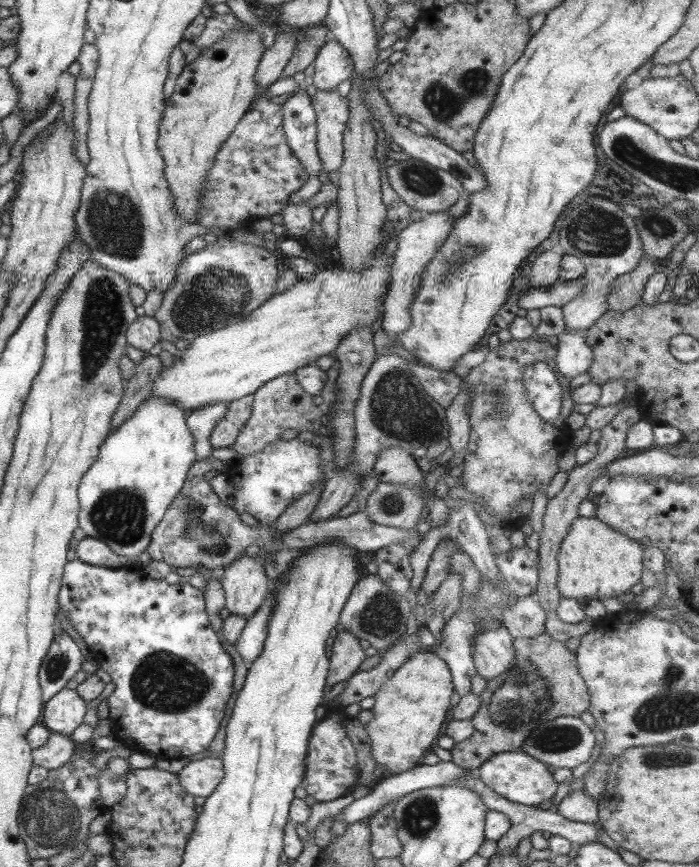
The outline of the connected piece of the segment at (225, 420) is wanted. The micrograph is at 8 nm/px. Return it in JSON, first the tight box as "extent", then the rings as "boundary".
{"extent":[209,395,254,448],"boundary":[[[254,395],[243,396],[229,403],[226,414],[216,423],[209,441],[212,448],[231,448],[251,417]]]}

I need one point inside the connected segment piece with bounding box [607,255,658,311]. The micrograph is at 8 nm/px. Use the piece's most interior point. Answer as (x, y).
(627, 291)

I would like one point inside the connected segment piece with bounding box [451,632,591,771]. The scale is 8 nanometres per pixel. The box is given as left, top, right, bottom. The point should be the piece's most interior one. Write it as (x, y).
(545, 683)

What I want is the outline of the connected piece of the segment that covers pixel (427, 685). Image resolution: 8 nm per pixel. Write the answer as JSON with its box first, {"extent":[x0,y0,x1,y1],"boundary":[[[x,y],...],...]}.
{"extent":[365,651,454,774],"boundary":[[[429,651],[414,653],[382,684],[374,696],[374,716],[365,727],[374,760],[386,774],[400,774],[422,764],[449,721],[454,690],[447,663]]]}

